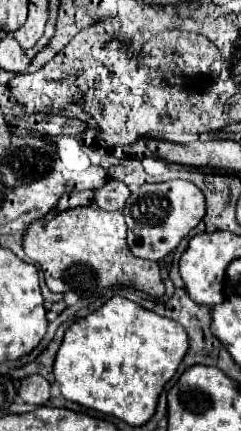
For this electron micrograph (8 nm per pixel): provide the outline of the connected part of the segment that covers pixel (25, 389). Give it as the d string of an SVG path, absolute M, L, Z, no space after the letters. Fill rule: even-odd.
M33 374L21 380L19 396L31 406L43 406L51 398L51 384L43 376Z

